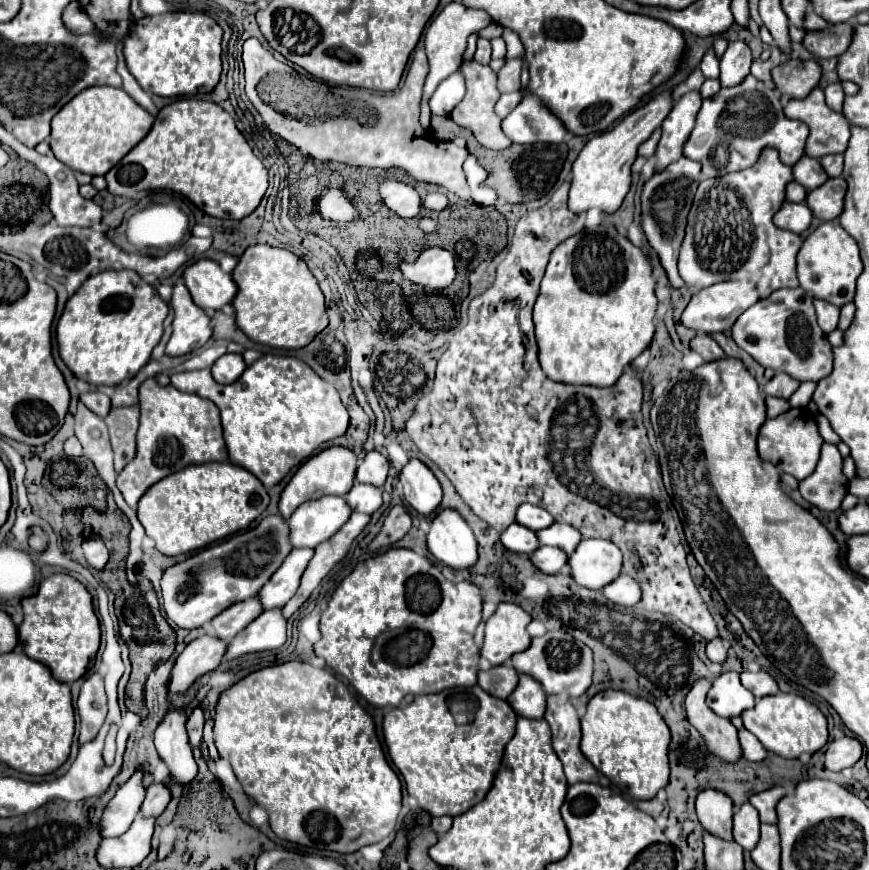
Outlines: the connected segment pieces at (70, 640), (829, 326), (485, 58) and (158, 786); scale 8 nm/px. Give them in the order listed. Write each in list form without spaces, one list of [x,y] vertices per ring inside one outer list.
[[[52,574],[40,582],[36,594],[22,598],[22,610],[24,622],[18,626],[20,646],[32,660],[48,666],[56,680],[72,684],[94,666],[100,646],[100,628],[92,596],[82,582],[70,574]]]
[[[814,298],[814,306],[816,306],[816,316],[818,316],[818,324],[824,330],[824,334],[832,332],[838,324],[838,314],[840,308],[832,306],[830,302],[824,302],[822,298]]]
[[[480,38],[478,40],[478,48],[476,48],[476,54],[474,54],[474,60],[480,62],[480,64],[488,64],[490,62],[490,42]]]
[[[154,782],[146,790],[146,800],[142,802],[140,816],[144,816],[144,818],[158,818],[164,812],[164,808],[168,806],[168,802],[170,802],[168,786],[162,784],[162,782]]]

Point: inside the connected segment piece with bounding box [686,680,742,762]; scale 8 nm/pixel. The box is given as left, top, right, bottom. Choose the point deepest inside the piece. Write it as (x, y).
(719, 735)

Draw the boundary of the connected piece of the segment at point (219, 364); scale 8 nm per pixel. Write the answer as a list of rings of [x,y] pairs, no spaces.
[[[224,354],[212,366],[212,376],[218,384],[232,384],[246,370],[246,364],[240,354]]]

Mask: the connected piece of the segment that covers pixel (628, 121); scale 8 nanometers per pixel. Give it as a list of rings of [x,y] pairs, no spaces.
[[[664,90],[656,96],[652,96],[644,106],[634,108],[630,114],[626,114],[612,130],[592,138],[582,152],[578,154],[574,166],[572,166],[572,186],[568,194],[568,208],[574,212],[588,210],[588,208],[600,208],[604,212],[614,212],[620,208],[624,196],[630,190],[632,180],[632,164],[638,156],[638,146],[646,142],[656,128],[660,128],[662,120],[672,110],[674,98],[672,90]]]

